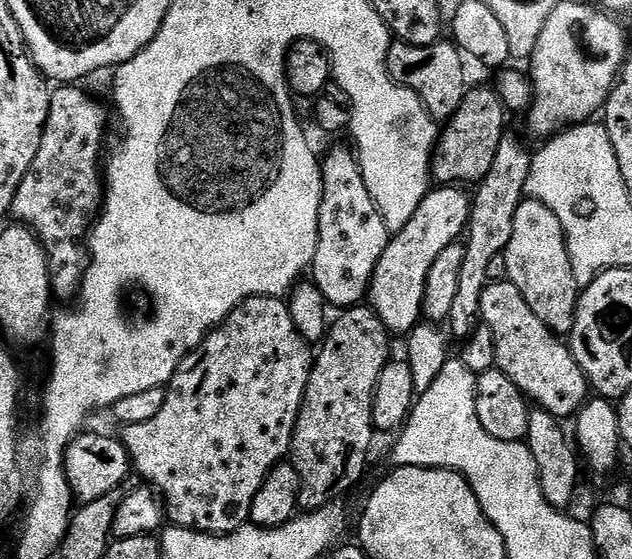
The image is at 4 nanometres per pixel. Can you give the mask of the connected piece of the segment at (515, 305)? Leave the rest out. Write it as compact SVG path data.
M507 279L486 285L481 300L480 320L487 327L491 327L491 331L495 331L495 339L500 343L497 347L500 369L505 372L507 379L517 384L519 391L523 391L536 408L547 411L558 419L566 419L565 417L569 416L572 418L581 412L581 406L591 397L589 380L585 378L584 371L573 358L573 351L568 344L549 329L547 323L543 323L543 319L539 319L539 315L531 311L531 307L527 307L527 299L523 299L519 287L515 287Z

